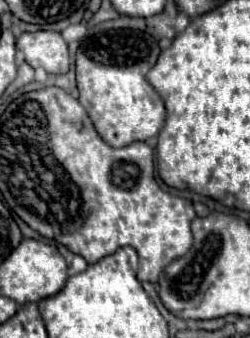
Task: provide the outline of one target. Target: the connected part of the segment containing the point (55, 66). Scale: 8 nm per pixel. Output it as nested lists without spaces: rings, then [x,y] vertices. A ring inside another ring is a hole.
[[[24,32],[16,40],[16,48],[32,68],[44,68],[50,74],[68,72],[68,46],[60,32]]]

